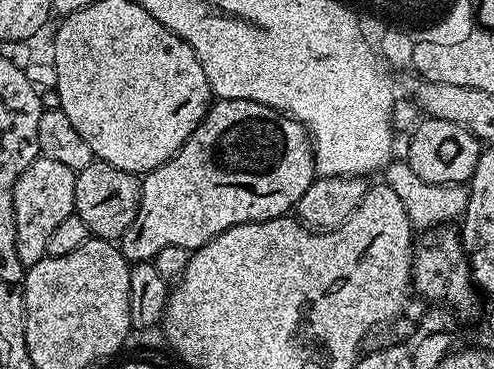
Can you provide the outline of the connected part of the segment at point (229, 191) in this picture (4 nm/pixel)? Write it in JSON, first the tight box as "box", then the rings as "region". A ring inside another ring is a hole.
{"box":[121,99,316,263],"region":[[[249,99],[216,100],[203,117],[203,121],[193,131],[193,135],[189,135],[186,143],[168,161],[161,163],[161,167],[157,167],[142,178],[139,190],[139,210],[129,231],[125,231],[125,235],[121,238],[123,257],[127,262],[134,263],[136,261],[154,261],[157,251],[162,251],[164,247],[185,247],[188,251],[194,251],[212,241],[217,235],[221,235],[229,227],[237,227],[241,223],[250,221],[268,221],[274,217],[290,214],[294,210],[295,204],[301,199],[301,195],[305,195],[305,191],[311,186],[311,182],[316,180],[316,177],[313,142],[300,121],[288,117],[286,113],[280,113],[278,109],[271,109],[261,103],[253,103]]]}

